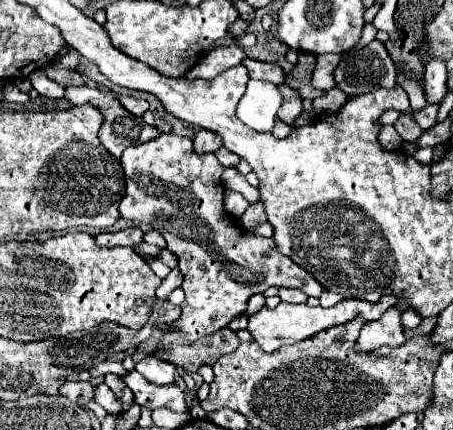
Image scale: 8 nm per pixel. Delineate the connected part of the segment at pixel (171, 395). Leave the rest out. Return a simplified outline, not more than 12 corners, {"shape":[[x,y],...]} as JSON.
{"shape":[[137,371],[121,379],[135,403],[147,409],[187,411],[185,393],[177,385],[153,385]]}

